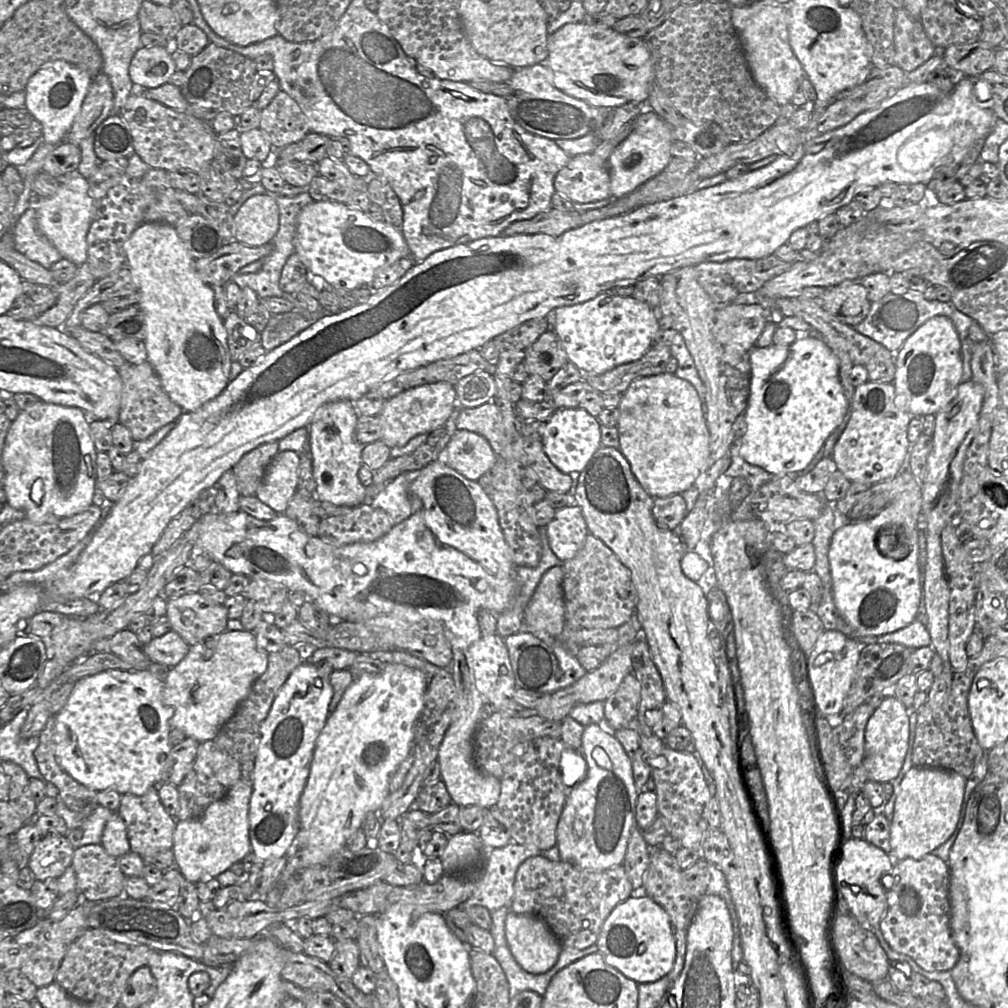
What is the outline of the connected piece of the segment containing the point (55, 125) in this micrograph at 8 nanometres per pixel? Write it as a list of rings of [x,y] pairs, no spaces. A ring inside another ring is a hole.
[[[65,60],[46,62],[29,79],[25,88],[25,107],[42,124],[44,143],[58,145],[65,141],[92,79],[86,71]]]

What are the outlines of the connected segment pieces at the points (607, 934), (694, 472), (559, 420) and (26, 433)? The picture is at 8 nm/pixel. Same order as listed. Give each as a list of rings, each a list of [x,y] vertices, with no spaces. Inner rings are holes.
[[[642,890],[634,892],[611,911],[595,944],[608,965],[638,984],[661,979],[674,965],[676,945],[670,917]]]
[[[675,374],[641,377],[622,394],[618,409],[619,450],[642,488],[652,498],[688,490],[710,457],[710,434],[694,386]]]
[[[580,408],[557,409],[550,419],[543,423],[541,442],[545,454],[562,473],[580,473],[589,463],[595,452],[602,446],[598,419]]]
[[[40,401],[35,405],[33,405],[31,408],[28,408],[25,411],[20,411],[18,417],[11,424],[3,449],[3,466],[6,473],[3,490],[5,492],[8,504],[12,508],[24,512],[25,518],[35,524],[55,522],[60,519],[68,518],[85,511],[91,505],[93,505],[92,500],[93,500],[94,493],[96,491],[97,452],[98,451],[96,450],[95,445],[93,443],[92,433],[90,429],[90,420],[88,419],[88,416],[86,415],[84,410],[77,407],[67,407],[67,406],[50,404]],[[39,435],[43,437],[43,442],[41,442],[40,445],[36,445],[34,444],[34,439],[36,436]]]

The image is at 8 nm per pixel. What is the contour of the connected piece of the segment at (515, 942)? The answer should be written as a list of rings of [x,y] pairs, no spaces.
[[[509,910],[505,920],[508,946],[517,963],[527,972],[544,973],[557,961],[562,945],[539,917]]]

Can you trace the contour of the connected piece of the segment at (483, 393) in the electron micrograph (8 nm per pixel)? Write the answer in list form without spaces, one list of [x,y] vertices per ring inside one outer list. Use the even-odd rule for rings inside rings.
[[[475,371],[455,385],[456,402],[463,409],[476,408],[493,401],[496,394],[494,377],[487,371]]]

